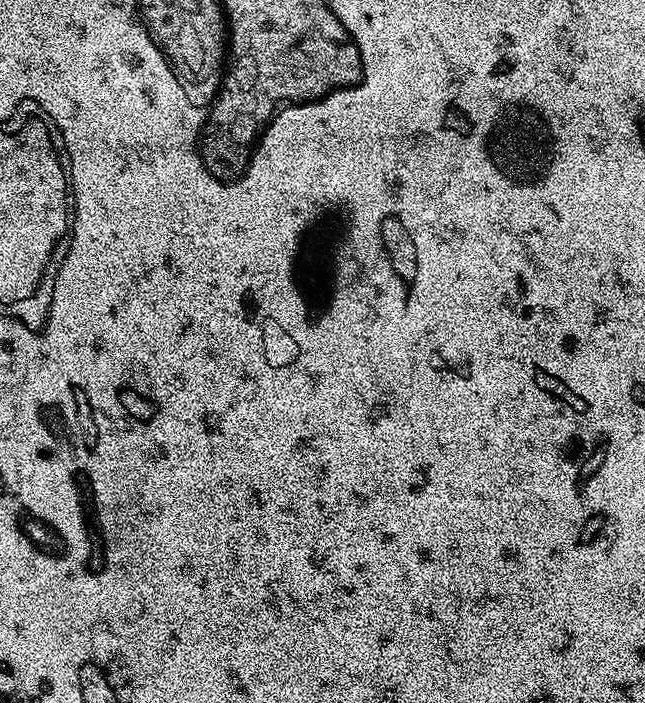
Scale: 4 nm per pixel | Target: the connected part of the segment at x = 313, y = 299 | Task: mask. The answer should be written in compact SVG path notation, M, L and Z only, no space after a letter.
M336 204L336 208L320 208L320 212L304 224L304 232L296 236L288 276L292 276L292 288L296 288L296 296L300 296L300 304L304 304L308 316L312 316L312 312L320 316L320 312L332 308L336 288L340 288L340 256L344 256L344 248L348 248L348 236L352 236L352 216L348 216L344 204Z

